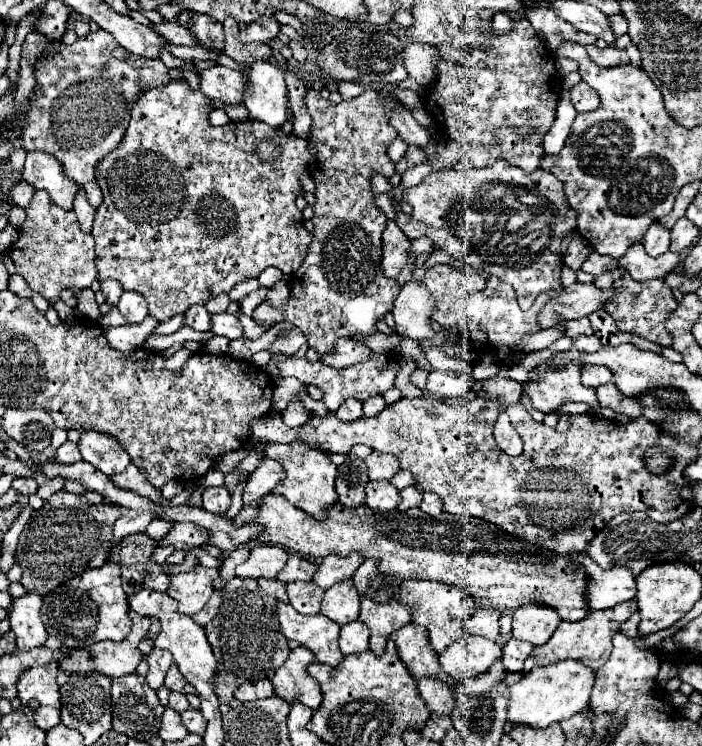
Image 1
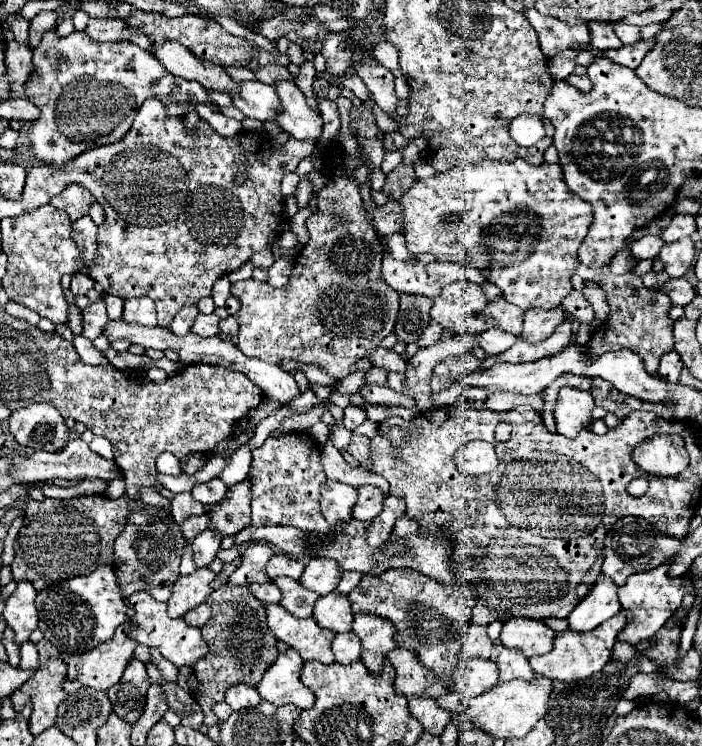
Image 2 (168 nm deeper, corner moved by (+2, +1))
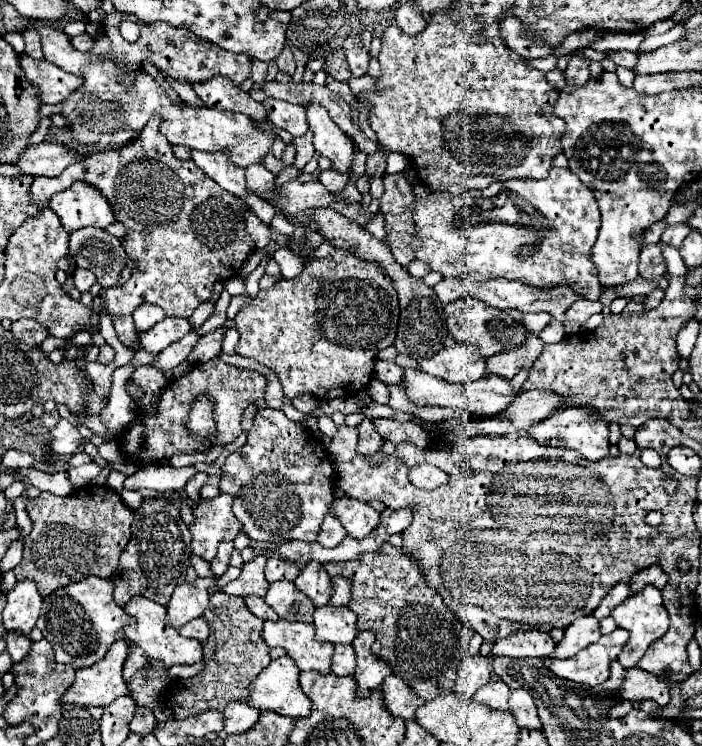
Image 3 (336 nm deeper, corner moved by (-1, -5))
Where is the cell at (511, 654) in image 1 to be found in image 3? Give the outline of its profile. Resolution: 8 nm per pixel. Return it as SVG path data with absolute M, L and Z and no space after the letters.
M510 688L510 712L516 716L520 728L534 728L534 730L542 728L540 718L536 714L534 698L530 696L528 690L524 690L524 688L512 690Z

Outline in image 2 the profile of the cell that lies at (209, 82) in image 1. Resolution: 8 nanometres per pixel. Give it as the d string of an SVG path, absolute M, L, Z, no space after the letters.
M239 82L239 94L233 94L231 98L247 118L261 122L269 122L283 110L275 88L261 82Z

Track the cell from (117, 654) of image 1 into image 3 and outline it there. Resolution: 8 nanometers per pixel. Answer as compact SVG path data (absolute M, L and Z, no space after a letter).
M118 638L98 664L90 668L78 668L76 680L62 696L62 702L80 706L108 706L120 696L128 694L128 686L122 680L122 666L130 654L126 638Z

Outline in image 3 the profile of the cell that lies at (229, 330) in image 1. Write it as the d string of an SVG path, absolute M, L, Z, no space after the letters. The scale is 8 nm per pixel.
M192 328L182 340L170 344L170 348L166 348L164 352L160 352L158 358L156 358L156 362L154 362L154 366L160 372L166 372L166 370L178 366L180 362L184 362L188 358L188 354L194 350L194 346L198 344L198 340L200 340L200 334Z

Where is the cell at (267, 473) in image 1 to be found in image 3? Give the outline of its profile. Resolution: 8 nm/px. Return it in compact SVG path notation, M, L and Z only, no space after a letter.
M220 494L194 508L196 522L190 526L192 552L208 562L216 554L218 542L234 540L242 532L242 524L238 524L238 518L234 518L232 512L232 500L234 496Z

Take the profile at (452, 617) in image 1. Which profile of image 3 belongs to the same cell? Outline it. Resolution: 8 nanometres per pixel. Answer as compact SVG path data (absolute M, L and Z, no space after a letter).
M382 544L382 548L378 550L378 552L374 552L374 554L364 554L360 560L350 560L350 562L332 562L332 564L326 564L324 566L326 570L328 570L328 574L330 576L346 576L346 578L350 578L352 580L352 600L350 600L350 604L348 604L348 608L358 616L358 622L356 622L356 628L358 630L372 630L374 634L376 634L376 640L374 640L374 644L372 644L372 652L376 654L376 656L380 656L380 658L384 658L390 666L392 666L392 672L394 674L398 674L400 678L404 678L410 686L412 686L412 690L418 694L418 696L422 696L424 700L434 700L436 696L440 696L440 694L446 694L446 692L454 692L454 680L456 680L456 670L458 670L458 664L462 664L462 660L464 660L464 656L466 656L466 650L468 650L468 642L470 642L470 638L472 638L472 634L474 634L474 630L472 628L468 628L446 604L444 604L444 600L442 600L442 596L438 594L438 590L434 590L434 588L430 588L428 584L426 584L426 576L422 576L422 568L418 568L418 562L416 560L412 560L412 556L408 556L406 552L404 552L404 548L396 548L396 546L392 546L392 544Z

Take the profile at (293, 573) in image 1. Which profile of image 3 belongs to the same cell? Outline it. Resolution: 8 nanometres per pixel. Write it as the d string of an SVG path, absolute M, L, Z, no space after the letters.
M270 556L266 564L266 580L278 582L278 580L290 580L294 582L298 578L300 566L294 562L286 562L280 556Z

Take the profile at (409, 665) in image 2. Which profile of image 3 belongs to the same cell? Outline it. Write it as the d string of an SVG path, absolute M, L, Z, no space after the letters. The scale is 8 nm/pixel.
M390 674L384 680L382 690L386 696L386 708L398 718L412 720L416 708L420 708L424 704L424 700L420 696L414 696L414 690L400 676Z

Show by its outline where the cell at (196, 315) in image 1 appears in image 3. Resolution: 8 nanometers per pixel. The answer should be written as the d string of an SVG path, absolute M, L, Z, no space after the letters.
M180 316L164 318L154 328L140 334L140 344L142 344L144 350L158 354L166 346L170 346L172 342L180 340L190 330L192 330L192 326L190 326L190 322L186 318L180 318Z

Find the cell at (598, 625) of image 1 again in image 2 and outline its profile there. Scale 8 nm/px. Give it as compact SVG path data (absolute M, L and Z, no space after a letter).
M619 612L619 614L615 614L615 618L609 618L607 622L603 622L601 626L597 626L595 630L591 630L587 634L575 634L573 630L559 632L557 638L555 638L555 646L549 654L535 656L535 658L529 660L531 668L533 668L535 674L551 678L551 680L583 680L583 678L589 678L595 672L603 670L603 666L611 658L615 638L625 628L625 624L627 624L625 612Z

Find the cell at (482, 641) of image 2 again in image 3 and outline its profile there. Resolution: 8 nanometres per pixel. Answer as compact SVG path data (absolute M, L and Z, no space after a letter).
M476 654L464 658L464 662L458 668L458 678L456 678L456 692L472 696L478 688L482 688L492 676L492 664L488 656Z

